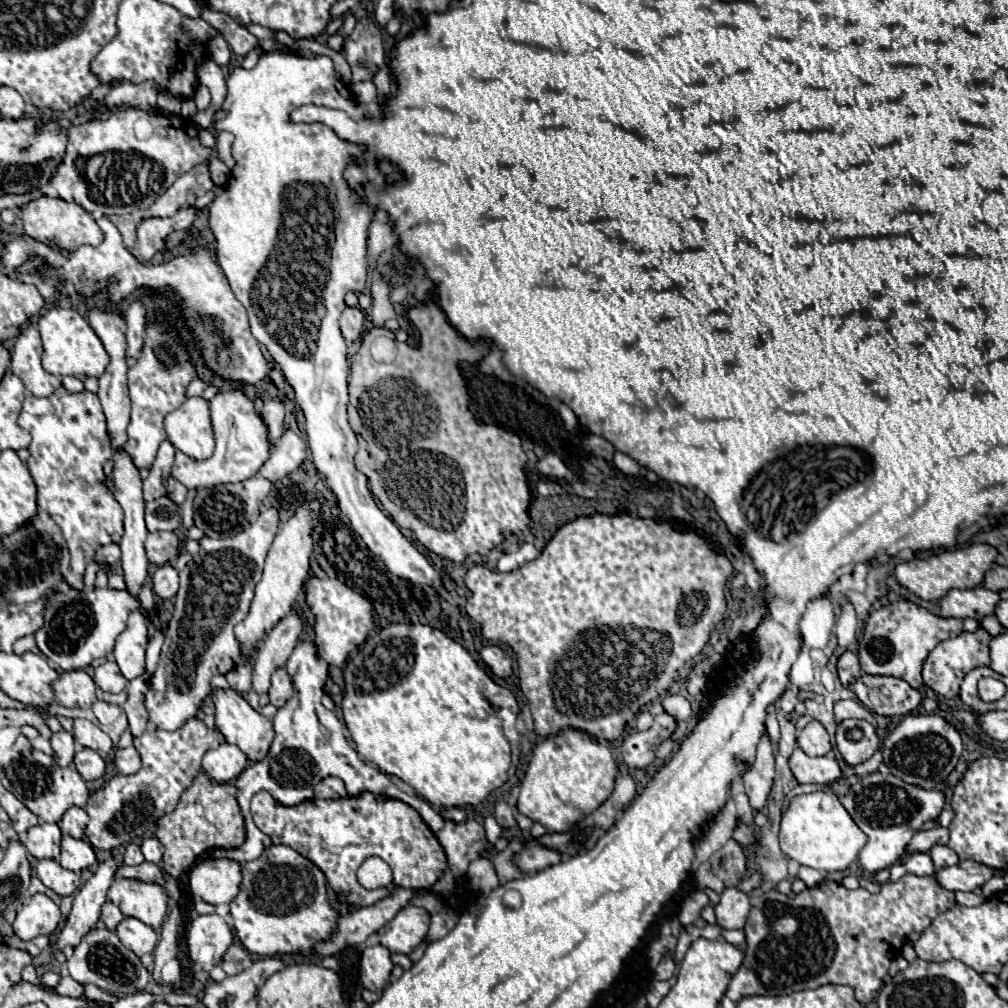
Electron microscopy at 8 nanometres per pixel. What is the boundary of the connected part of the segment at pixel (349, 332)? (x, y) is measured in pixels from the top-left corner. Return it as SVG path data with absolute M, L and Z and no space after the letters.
M346 308L340 316L340 330L346 344L360 340L364 332L364 314L358 308Z

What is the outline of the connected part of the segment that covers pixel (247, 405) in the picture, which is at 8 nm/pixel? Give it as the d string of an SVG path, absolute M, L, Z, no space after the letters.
M232 390L226 394L216 394L208 404L210 404L212 428L214 428L214 438L216 438L214 454L204 462L196 462L184 456L182 452L176 452L176 460L172 466L172 478L182 482L188 490L212 488L216 484L226 484L226 482L244 482L256 476L262 464L270 456L266 426L262 418L254 412L254 404L244 392Z

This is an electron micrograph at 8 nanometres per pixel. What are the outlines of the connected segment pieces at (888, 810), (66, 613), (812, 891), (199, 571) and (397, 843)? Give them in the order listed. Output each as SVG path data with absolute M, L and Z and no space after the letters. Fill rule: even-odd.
M868 774L850 782L850 790L842 798L842 806L848 810L858 828L868 836L868 842L858 854L858 864L874 874L882 868L890 868L902 858L904 846L916 834L926 820L932 820L940 814L944 806L944 794L940 790L924 790L912 784L902 782L892 774Z
M92 588L56 592L46 600L44 626L36 630L40 652L60 670L80 670L90 666L92 660L102 658L114 650L116 638L126 630L130 612L142 612L142 604L128 590Z
M904 876L898 882L880 884L880 892L872 894L866 888L848 890L838 882L824 880L820 886L806 888L794 898L784 896L776 890L762 894L750 910L750 918L744 926L746 932L746 958L740 970L734 974L726 996L732 1002L740 1002L746 996L786 996L800 990L818 988L824 984L844 984L856 992L856 1000L860 1004L872 1002L880 988L882 978L888 972L892 956L904 946L904 940L910 932L922 932L930 926L930 922L956 906L956 898L952 890L946 890L936 882L936 876Z
M276 508L264 510L250 524L248 530L240 532L234 538L226 538L226 540L202 538L200 540L200 554L196 554L194 560L186 566L186 570L180 572L180 590L178 590L176 602L174 602L176 610L174 610L174 616L172 616L168 632L166 632L162 658L160 658L162 664L164 664L164 674L166 674L168 686L166 686L166 692L164 692L162 700L156 698L156 694L152 694L152 700L150 698L146 700L150 720L160 730L178 730L190 718L194 718L202 700L210 694L210 680L208 678L214 676L214 674L226 674L238 662L242 662L240 646L236 646L236 638L234 638L232 628L238 622L242 622L248 614L248 606L250 606L252 596L254 596L254 586L262 578L264 558L266 558L266 552L268 552L274 536L276 536L276 530L278 530L278 510Z
M258 792L252 798L254 824L272 838L272 844L284 844L312 860L324 870L336 894L344 892L346 900L358 908L376 904L390 894L390 888L366 890L356 880L356 870L362 860L380 856L392 870L392 884L404 888L430 890L448 867L447 859L434 832L420 820L420 816L404 802L380 802L374 794L360 794L360 798L342 800L306 800L296 806L276 802L268 792ZM332 848L340 848L336 854Z

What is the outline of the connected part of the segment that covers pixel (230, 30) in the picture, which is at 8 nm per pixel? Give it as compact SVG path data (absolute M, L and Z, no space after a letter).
M204 6L200 18L206 20L210 26L214 26L214 28L224 36L224 40L230 44L230 48L232 48L236 54L246 56L250 50L260 48L258 38L252 36L246 28L238 26L228 14L224 14L224 12L214 12L214 10L210 10L208 6Z

